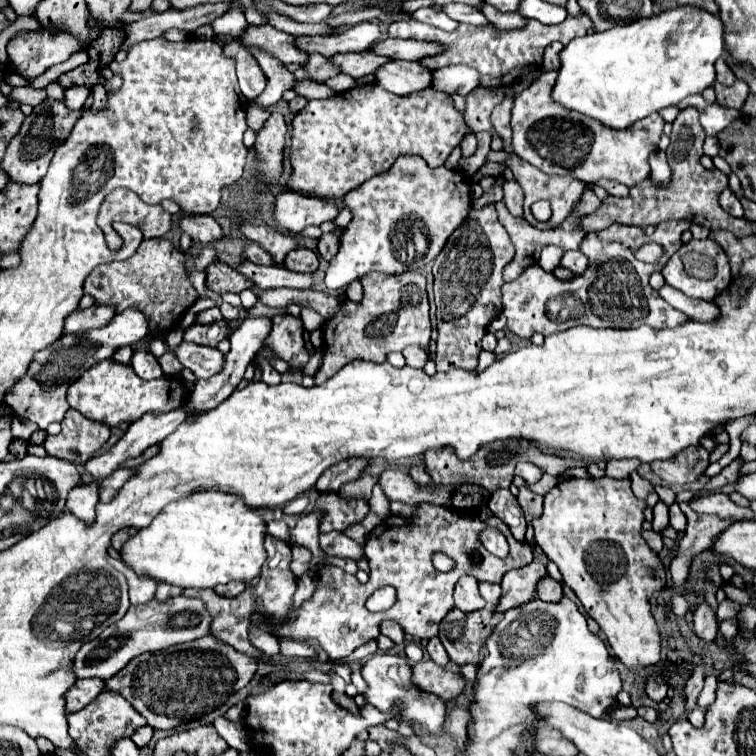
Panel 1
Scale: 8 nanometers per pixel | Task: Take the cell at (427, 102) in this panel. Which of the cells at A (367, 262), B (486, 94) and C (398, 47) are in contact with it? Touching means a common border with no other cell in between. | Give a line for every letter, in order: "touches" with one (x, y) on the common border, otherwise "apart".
A: touches (390, 168)
B: touches (466, 122)
C: apart

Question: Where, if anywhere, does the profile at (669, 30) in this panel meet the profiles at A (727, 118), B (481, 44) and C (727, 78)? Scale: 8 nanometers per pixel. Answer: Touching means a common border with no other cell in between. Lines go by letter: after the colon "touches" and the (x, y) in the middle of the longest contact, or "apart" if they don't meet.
A: touches (688, 96)
B: touches (575, 37)
C: touches (714, 66)

